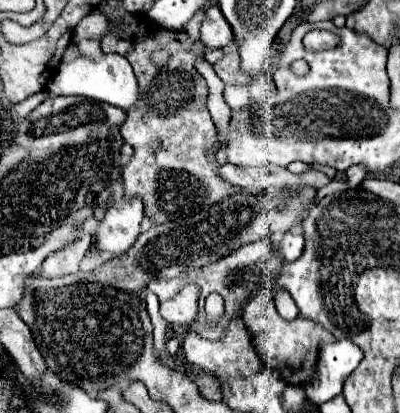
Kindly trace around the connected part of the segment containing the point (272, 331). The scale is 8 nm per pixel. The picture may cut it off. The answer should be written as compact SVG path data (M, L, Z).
M264 288L260 290L260 294L248 300L248 304L242 310L242 320L248 326L248 330L254 334L254 344L262 362L278 370L282 380L286 380L288 384L300 386L304 380L308 380L308 376L312 376L312 368L316 364L316 352L320 350L320 344L334 342L332 336L328 336L328 332L320 328L320 324L312 324L310 320L304 320L300 316L292 322L286 322L284 318L280 318L274 306L272 288Z

